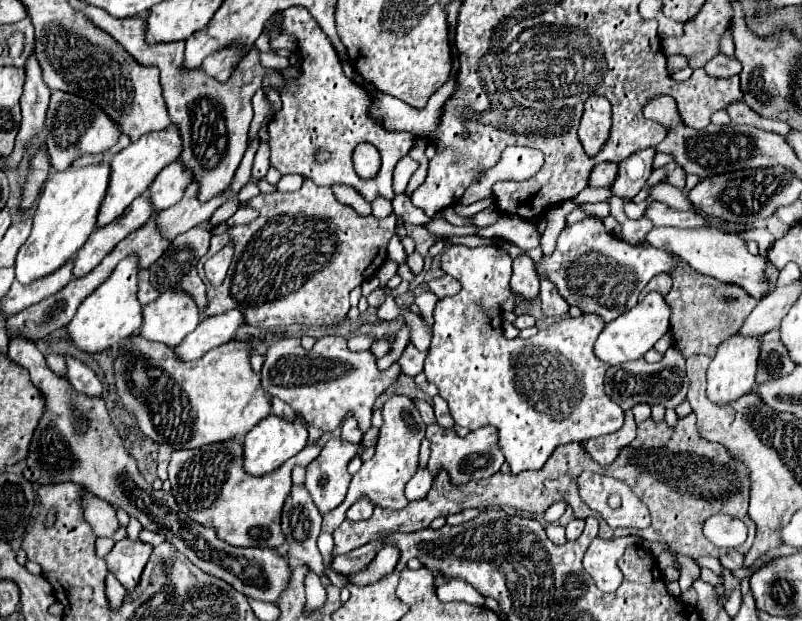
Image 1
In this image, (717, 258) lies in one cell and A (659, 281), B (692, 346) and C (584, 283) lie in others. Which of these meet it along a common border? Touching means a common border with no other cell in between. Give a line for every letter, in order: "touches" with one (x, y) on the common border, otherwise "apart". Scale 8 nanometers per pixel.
A: apart
B: touches (717, 279)
C: touches (662, 249)

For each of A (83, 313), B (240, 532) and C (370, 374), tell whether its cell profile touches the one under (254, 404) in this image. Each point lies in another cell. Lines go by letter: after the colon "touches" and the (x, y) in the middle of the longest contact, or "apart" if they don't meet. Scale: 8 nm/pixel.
A: touches (126, 338)
B: touches (209, 444)
C: touches (263, 388)

